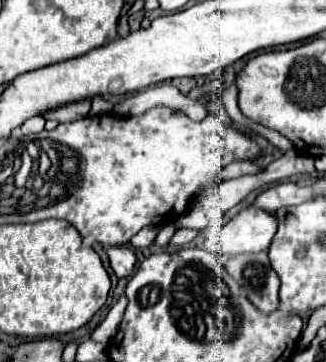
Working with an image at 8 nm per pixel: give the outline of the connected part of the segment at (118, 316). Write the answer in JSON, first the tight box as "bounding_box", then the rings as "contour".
{"bounding_box":[93,295,125,343],"contour":[[[123,295],[121,299],[117,301],[117,305],[107,313],[107,319],[93,331],[93,339],[99,341],[99,343],[109,343],[111,337],[117,333],[117,327],[119,327],[119,321],[123,319],[123,309],[125,309],[125,301],[123,301]]]}

